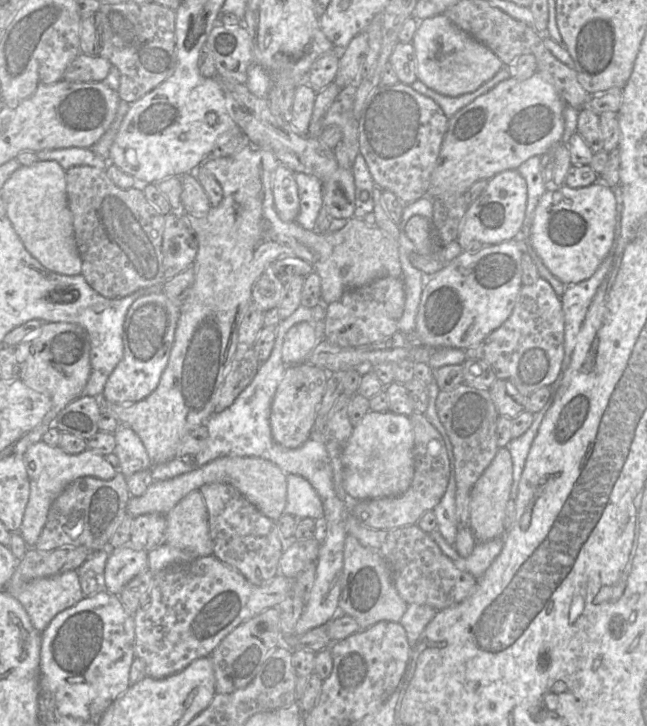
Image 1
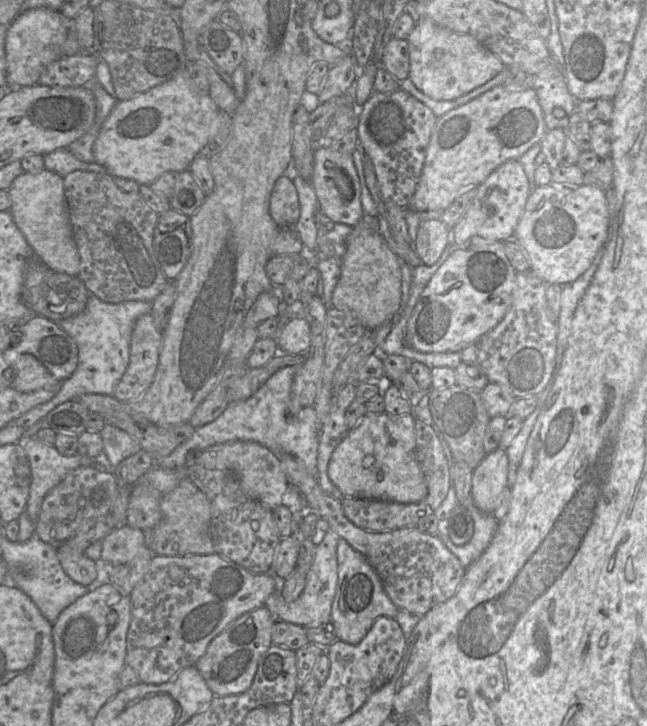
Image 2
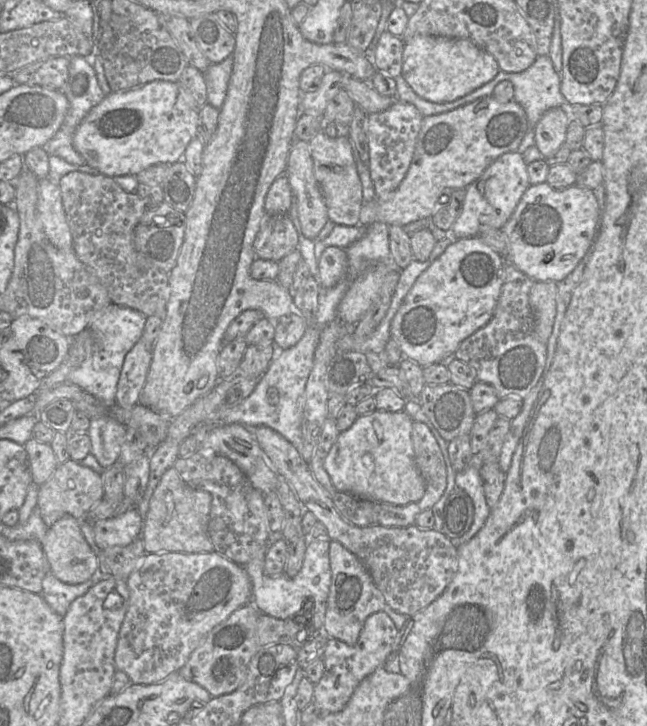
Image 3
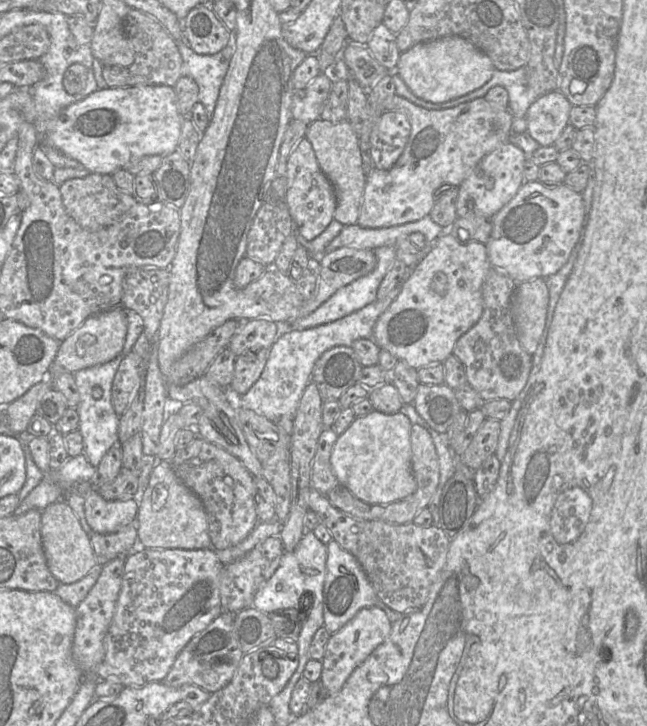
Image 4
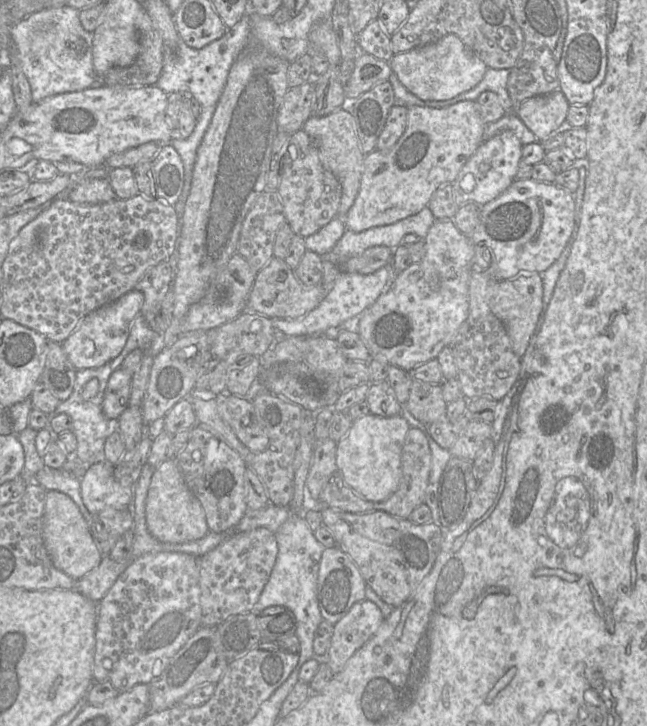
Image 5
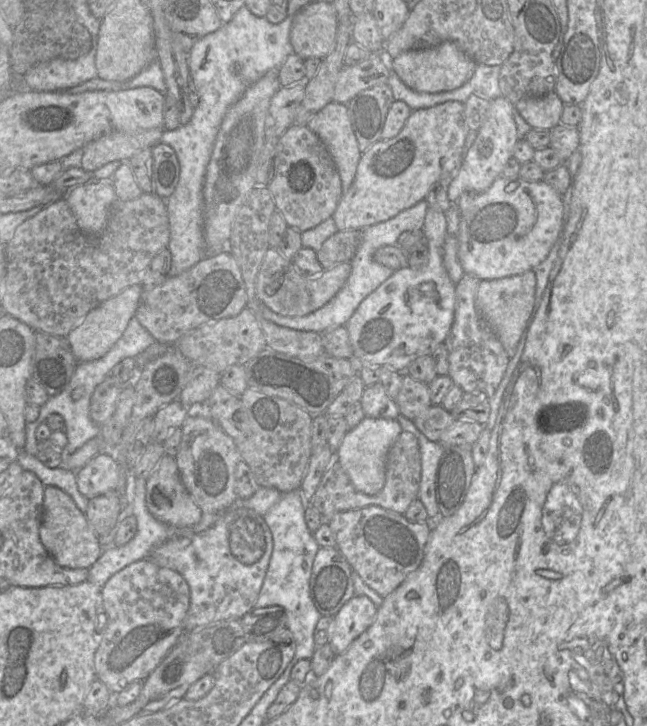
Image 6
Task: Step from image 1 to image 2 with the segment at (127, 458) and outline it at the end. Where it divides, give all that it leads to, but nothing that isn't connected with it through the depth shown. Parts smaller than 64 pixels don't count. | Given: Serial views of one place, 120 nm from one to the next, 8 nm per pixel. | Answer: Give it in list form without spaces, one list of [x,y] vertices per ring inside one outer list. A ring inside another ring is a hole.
[[[106,423],[100,431],[100,435],[103,442],[103,452],[113,467],[141,449],[137,440],[112,424]]]

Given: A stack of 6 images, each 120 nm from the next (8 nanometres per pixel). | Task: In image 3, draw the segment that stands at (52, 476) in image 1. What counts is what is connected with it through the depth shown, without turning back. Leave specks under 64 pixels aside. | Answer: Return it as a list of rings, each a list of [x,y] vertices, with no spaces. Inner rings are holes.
[[[31,437],[25,444],[31,466],[32,481],[38,486],[43,485],[59,465],[55,453],[48,443]]]

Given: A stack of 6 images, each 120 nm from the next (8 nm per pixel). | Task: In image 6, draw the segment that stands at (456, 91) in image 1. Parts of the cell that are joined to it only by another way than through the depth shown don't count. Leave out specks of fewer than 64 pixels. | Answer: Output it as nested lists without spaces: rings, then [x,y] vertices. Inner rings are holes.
[[[444,41],[437,46],[408,50],[401,53],[393,60],[387,60],[390,70],[394,70],[399,78],[411,89],[417,92],[439,93],[452,91],[465,84],[474,74],[477,63],[464,53],[454,42]]]

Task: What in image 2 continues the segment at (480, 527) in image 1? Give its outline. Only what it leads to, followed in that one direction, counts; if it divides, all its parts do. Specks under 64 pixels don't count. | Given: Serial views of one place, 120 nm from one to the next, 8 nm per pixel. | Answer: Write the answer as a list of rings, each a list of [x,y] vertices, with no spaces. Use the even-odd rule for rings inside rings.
[[[497,448],[486,454],[474,469],[471,496],[483,513],[492,514],[503,490],[507,487],[509,460],[506,449]]]

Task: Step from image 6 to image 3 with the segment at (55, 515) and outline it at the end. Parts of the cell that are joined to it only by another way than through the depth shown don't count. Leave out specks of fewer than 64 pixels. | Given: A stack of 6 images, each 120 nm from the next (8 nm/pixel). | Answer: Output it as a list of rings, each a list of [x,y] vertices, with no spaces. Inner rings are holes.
[[[65,515],[47,529],[42,547],[49,570],[60,581],[67,584],[80,584],[91,579],[99,567],[98,557],[85,540],[80,521],[71,515]]]

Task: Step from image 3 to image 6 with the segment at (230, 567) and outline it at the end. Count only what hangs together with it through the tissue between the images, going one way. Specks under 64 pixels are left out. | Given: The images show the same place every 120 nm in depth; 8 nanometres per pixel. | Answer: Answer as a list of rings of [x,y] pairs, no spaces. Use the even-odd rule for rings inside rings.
[[[142,559],[114,574],[101,595],[106,626],[94,657],[95,673],[117,695],[135,681],[144,681],[177,644],[190,605],[190,588],[178,572]]]

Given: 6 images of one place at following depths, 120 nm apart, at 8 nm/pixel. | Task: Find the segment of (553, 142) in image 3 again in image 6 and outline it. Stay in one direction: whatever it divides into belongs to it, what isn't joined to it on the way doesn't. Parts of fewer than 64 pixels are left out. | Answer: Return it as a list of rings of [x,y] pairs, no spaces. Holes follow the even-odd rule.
[[[555,92],[529,97],[514,104],[516,111],[533,129],[550,130],[561,123],[564,102]]]

